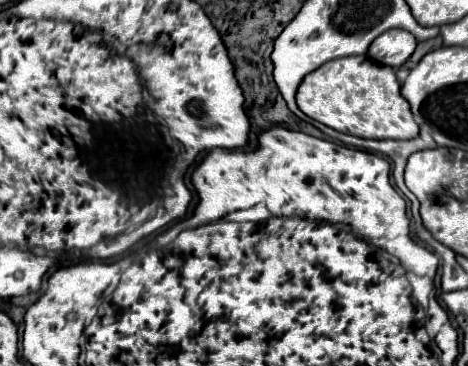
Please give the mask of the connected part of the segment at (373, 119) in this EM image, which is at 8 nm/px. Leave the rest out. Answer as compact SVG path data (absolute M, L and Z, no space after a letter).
M366 55L332 59L330 63L324 63L316 71L308 73L302 79L302 85L298 87L296 103L308 117L312 117L336 131L350 133L356 137L364 137L364 139L414 139L414 137L418 137L418 125L412 119L408 101L400 95L400 83L394 75L394 69L376 63Z

